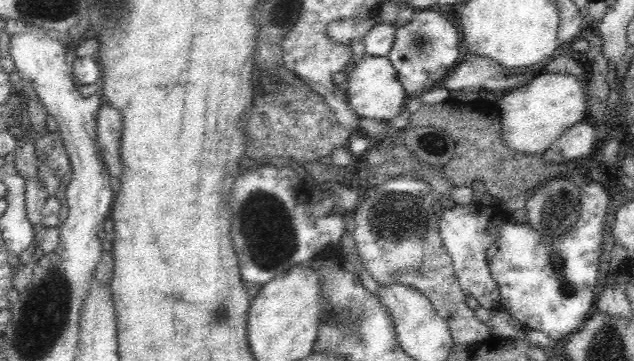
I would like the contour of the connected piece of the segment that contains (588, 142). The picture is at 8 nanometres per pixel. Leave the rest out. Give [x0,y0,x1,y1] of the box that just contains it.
[552,121,594,160]

